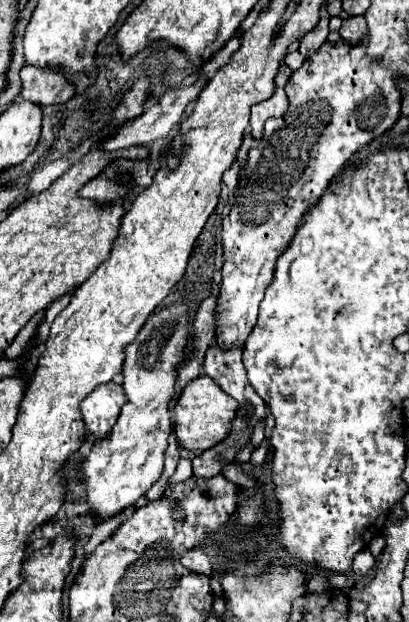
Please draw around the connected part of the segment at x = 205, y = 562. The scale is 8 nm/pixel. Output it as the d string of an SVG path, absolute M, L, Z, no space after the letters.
M192 549L192 551L184 553L184 557L180 559L180 563L186 569L190 569L194 573L202 573L206 577L212 577L212 573L214 573L212 571L212 561L210 561L210 557L202 549Z

